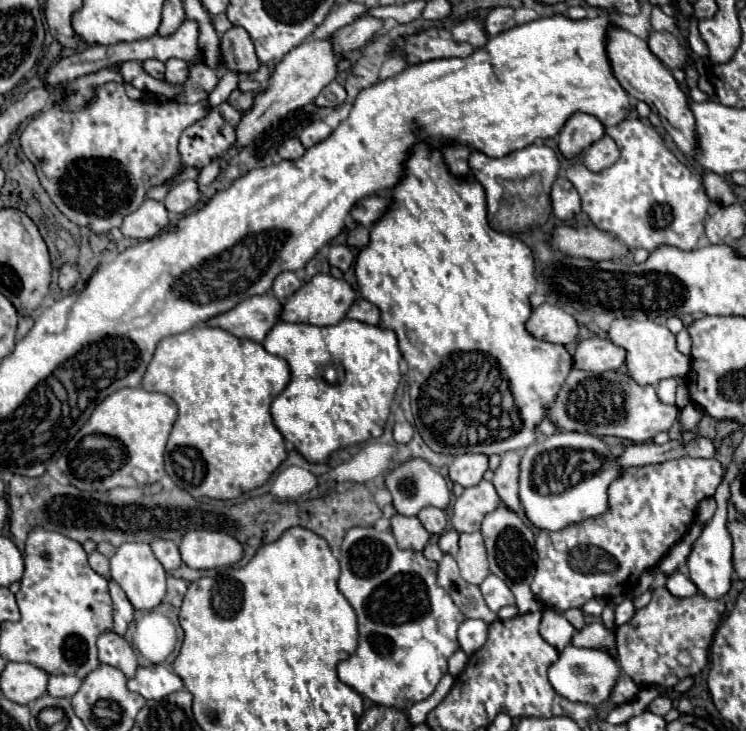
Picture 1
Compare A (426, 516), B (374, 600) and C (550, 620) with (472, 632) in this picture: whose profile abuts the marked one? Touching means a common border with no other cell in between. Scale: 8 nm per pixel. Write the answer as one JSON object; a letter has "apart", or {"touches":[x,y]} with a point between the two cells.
{"A":"apart","B":{"touches":[457,634]},"C":"apart"}

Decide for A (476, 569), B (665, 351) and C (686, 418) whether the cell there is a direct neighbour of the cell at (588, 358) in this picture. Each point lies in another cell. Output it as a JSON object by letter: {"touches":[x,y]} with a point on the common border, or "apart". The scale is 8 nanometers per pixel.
{"A":"apart","B":{"touches":[619,346]},"C":"apart"}

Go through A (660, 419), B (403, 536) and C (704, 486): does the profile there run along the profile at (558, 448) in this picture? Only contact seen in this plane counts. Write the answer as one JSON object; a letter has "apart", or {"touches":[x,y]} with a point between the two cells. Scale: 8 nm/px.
{"A":{"touches":[581,432]},"B":"apart","C":{"touches":[589,517]}}

